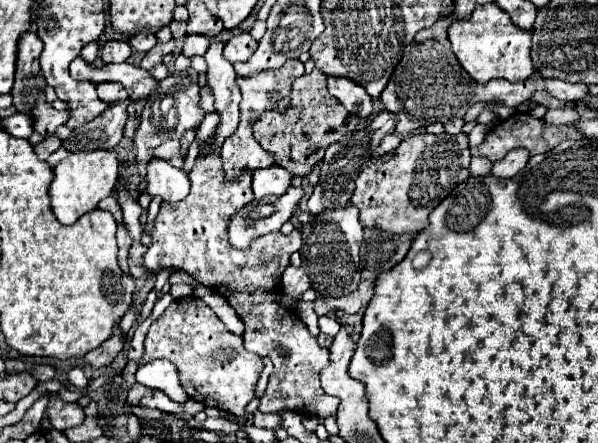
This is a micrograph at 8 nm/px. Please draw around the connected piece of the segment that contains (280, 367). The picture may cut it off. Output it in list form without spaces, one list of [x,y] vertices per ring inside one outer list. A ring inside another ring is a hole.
[[[217,34],[211,40],[209,50],[205,52],[207,60],[207,84],[215,94],[215,110],[221,116],[221,124],[213,138],[213,154],[205,158],[197,158],[189,180],[191,192],[187,198],[173,206],[161,206],[161,212],[155,220],[155,230],[151,234],[153,242],[143,258],[145,266],[157,274],[163,268],[185,270],[193,274],[199,282],[209,288],[215,288],[219,294],[227,298],[239,318],[245,322],[243,344],[249,352],[259,352],[261,356],[269,356],[275,372],[269,378],[267,390],[261,396],[259,410],[261,412],[281,412],[281,410],[295,410],[301,416],[319,416],[327,418],[337,412],[339,400],[323,392],[319,384],[319,372],[329,364],[329,350],[321,348],[317,338],[307,330],[307,326],[287,308],[277,304],[279,284],[275,276],[281,276],[283,270],[289,266],[289,256],[301,248],[301,232],[293,230],[289,236],[281,232],[265,234],[253,240],[249,250],[235,250],[229,246],[225,238],[227,220],[241,210],[245,204],[253,200],[251,190],[251,174],[243,174],[235,182],[225,182],[221,160],[219,160],[219,146],[221,142],[231,136],[239,124],[239,102],[241,92],[237,86],[237,74],[223,58],[223,34]],[[275,344],[281,344],[287,354],[279,356]]]

